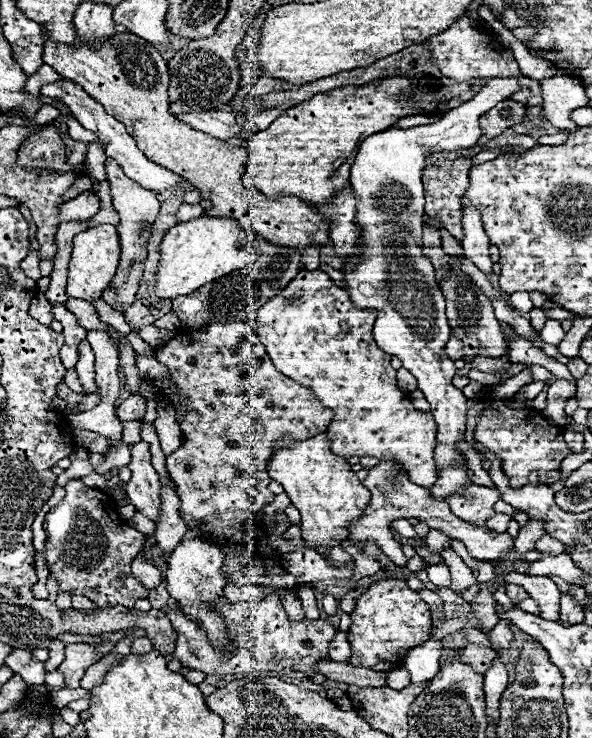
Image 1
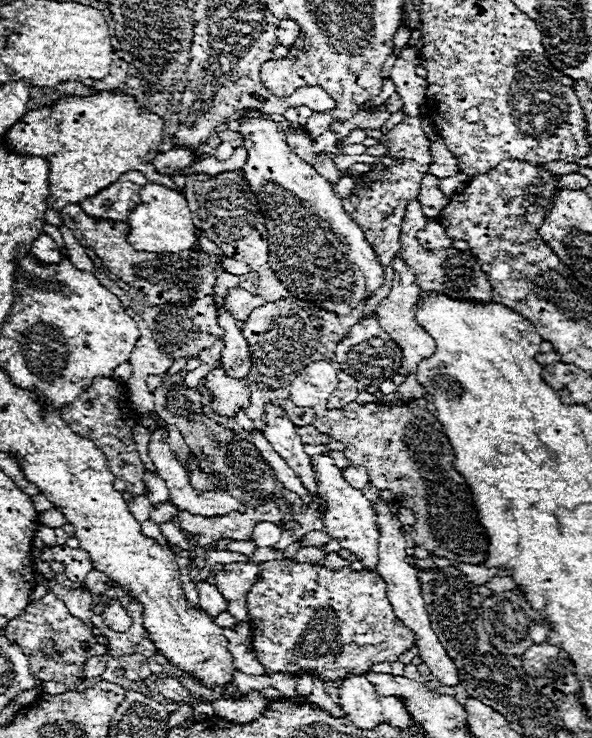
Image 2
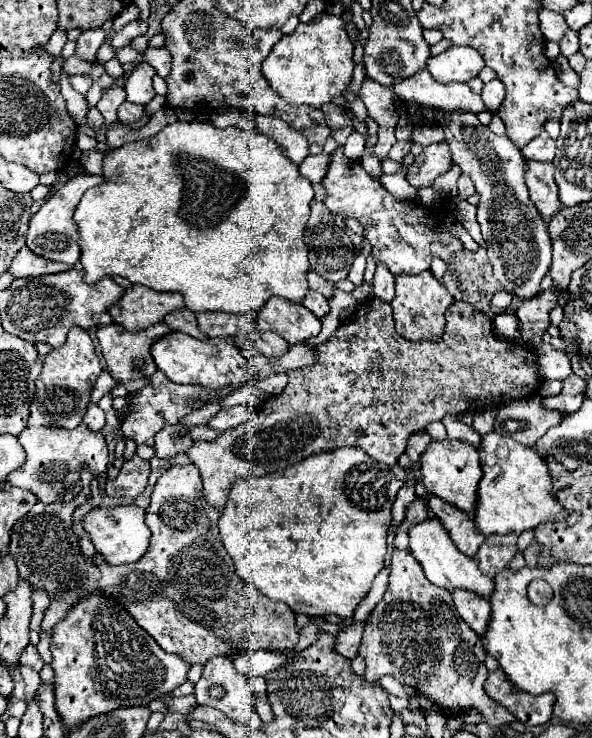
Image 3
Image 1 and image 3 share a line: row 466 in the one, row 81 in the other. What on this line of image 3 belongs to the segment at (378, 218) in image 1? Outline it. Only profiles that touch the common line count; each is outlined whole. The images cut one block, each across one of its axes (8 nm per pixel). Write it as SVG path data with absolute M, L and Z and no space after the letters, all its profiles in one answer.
M450 46L446 52L428 60L430 74L442 84L468 82L470 78L478 76L482 68L482 56L470 46Z

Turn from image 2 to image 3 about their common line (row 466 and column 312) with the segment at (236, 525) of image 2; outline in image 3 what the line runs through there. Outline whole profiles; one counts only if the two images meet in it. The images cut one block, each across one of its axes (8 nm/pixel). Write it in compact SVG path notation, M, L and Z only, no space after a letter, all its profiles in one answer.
M312 200L310 206L312 206L312 216L310 216L310 220L306 224L306 232L304 232L304 240L310 250L310 270L318 272L322 278L336 284L336 282L344 280L350 272L350 266L354 262L354 244L350 242L348 234L334 224L332 212L322 202Z

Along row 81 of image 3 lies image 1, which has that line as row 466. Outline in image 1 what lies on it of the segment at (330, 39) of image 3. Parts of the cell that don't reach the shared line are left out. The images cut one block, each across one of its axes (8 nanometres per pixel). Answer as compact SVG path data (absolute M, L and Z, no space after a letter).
M318 434L306 440L296 442L290 436L276 440L272 458L268 460L268 474L272 480L280 482L302 514L302 538L310 548L318 546L336 546L348 538L346 526L360 518L368 506L370 492L362 486L356 472L350 470L346 458L340 458L330 452L330 440L326 434Z

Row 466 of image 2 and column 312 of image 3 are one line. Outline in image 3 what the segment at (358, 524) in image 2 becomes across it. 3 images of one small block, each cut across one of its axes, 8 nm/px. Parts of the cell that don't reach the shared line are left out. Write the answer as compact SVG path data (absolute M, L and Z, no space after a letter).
M274 296L258 312L258 330L260 332L278 332L288 344L300 344L312 336L318 336L322 324L308 308L302 304L288 304Z

